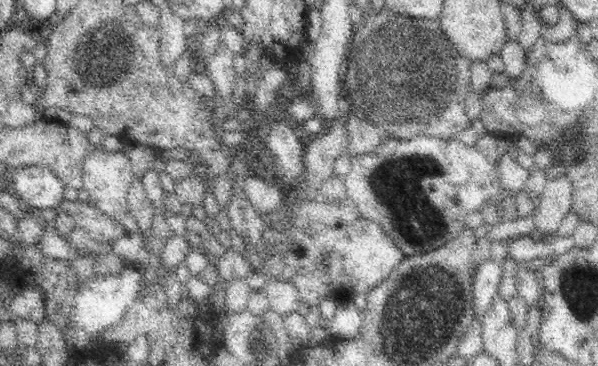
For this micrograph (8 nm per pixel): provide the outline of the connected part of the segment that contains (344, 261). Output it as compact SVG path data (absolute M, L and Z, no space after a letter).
M347 198L339 205L331 205L323 201L297 208L294 218L289 223L272 225L287 235L286 245L275 257L260 251L261 261L266 262L266 271L262 273L273 280L291 283L296 288L299 300L306 308L318 306L326 298L339 299L339 301L352 300L360 294L368 294L379 283L384 282L393 270L404 260L403 252L376 223L367 221L359 215L355 204Z

